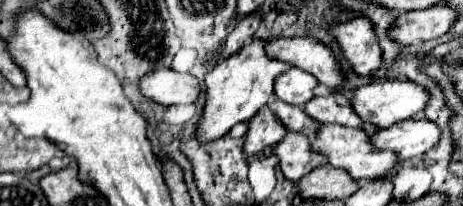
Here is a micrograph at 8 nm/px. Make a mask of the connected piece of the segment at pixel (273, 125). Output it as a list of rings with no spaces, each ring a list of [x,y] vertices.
[[[266,106],[264,110],[260,110],[260,114],[256,114],[256,118],[248,122],[248,130],[244,138],[244,154],[254,156],[264,148],[278,144],[284,136],[286,136],[284,126],[280,126],[280,122],[272,118],[272,110],[268,110]]]

